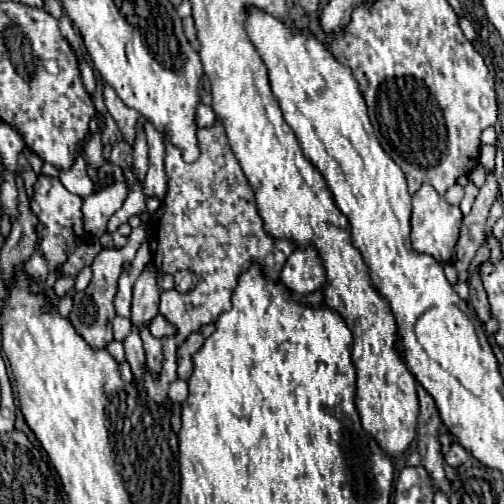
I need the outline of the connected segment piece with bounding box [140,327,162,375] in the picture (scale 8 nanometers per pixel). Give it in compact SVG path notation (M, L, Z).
M146 327L140 329L140 335L144 341L144 349L146 349L146 365L156 375L160 371L160 365L162 365L162 343L160 343L160 339L152 337Z

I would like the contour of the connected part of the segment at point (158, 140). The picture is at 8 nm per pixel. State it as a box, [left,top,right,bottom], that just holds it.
[142,123,168,199]

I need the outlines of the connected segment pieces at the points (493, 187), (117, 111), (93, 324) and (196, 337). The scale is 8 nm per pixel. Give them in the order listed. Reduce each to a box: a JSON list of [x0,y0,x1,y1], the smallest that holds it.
[[454,171,500,299],[104,87,138,145],[70,225,147,347],[178,333,204,381]]

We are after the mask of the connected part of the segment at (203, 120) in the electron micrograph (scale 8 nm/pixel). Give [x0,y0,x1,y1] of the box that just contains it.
[196,105,216,127]

